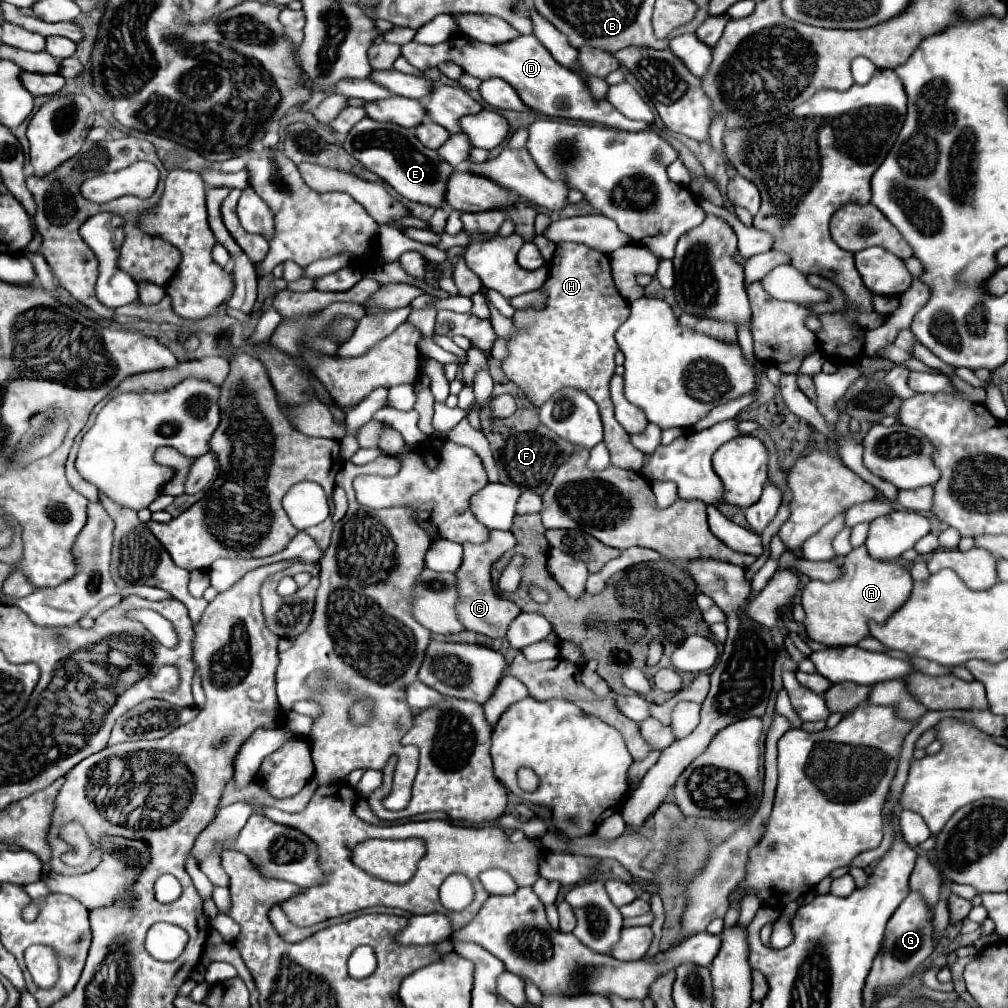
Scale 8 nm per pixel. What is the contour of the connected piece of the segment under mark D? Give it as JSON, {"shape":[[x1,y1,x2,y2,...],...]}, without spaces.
{"shape":[[456,33,448,41,440,45,420,45,420,43,406,43,402,47,402,55,408,59,410,65,418,67,420,71,426,71,430,67,438,67,440,63,452,61,460,65,466,73,486,81,492,77,500,77,506,83,510,83,520,99,534,111,548,115,548,117,564,117,574,121,586,121,586,123,600,123,606,127,622,129,622,131,644,131,648,127,646,121,632,121,624,117,616,107,612,107,608,101,594,101,584,81,572,73,570,69,562,67,552,59,552,55,542,47,542,43,534,35,520,35,512,41,490,45,480,43,476,39,470,39,468,35]]}

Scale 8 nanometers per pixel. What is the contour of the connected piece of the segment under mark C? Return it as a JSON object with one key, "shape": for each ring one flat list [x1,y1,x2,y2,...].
{"shape":[[490,531,488,541,484,541,484,543,464,543,464,559,456,571,456,581,458,581,456,615,466,629,488,635,492,639,504,639,508,625,520,613,520,609,512,601,500,599,496,595,496,591,492,587,492,579,490,579,492,563,496,559,500,559,514,545,516,545,516,539,510,531]]}

